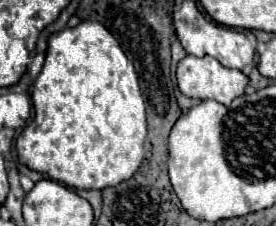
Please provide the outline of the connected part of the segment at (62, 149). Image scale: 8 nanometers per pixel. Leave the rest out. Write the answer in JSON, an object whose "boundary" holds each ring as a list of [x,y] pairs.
{"boundary":[[[83,21],[47,39],[45,63],[33,85],[35,117],[17,137],[17,155],[23,165],[53,181],[75,189],[105,189],[127,181],[141,165],[147,136],[146,103],[133,63],[115,37],[97,21]]]}

